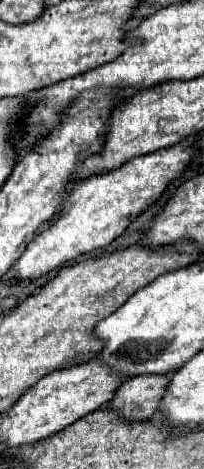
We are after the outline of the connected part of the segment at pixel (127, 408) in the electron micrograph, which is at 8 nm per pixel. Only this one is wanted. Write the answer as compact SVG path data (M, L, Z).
M173 373L131 377L119 387L117 395L107 403L107 407L117 411L125 419L145 421L157 413L171 375Z

